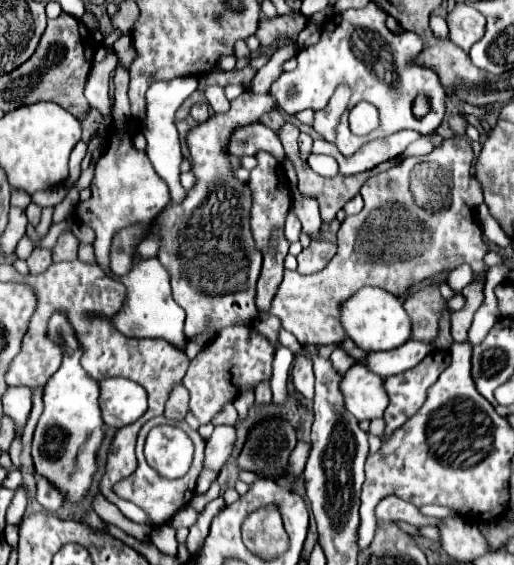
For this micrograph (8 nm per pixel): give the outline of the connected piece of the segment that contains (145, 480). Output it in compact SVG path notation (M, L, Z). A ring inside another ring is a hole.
M157 416L157 418L151 418L151 420L139 430L139 436L137 436L137 460L139 460L139 466L137 466L137 470L135 470L129 478L119 480L119 482L113 486L113 490L115 490L121 498L131 500L131 502L135 502L137 506L141 506L141 508L151 516L151 520L153 520L155 526L161 526L161 524L169 522L171 516L173 516L181 506L187 506L189 500L193 498L193 494L195 494L195 480L197 480L199 470L201 470L203 450L205 450L205 442L203 442L203 438L201 438L195 430L191 430L185 422L171 422L173 426L183 426L183 430L187 432L187 436L189 436L189 438L193 440L193 444L195 444L195 458L193 458L191 470L189 470L183 478L177 478L177 480L165 480L165 478L161 478L155 470L149 470L149 464L147 464L145 458L143 458L143 442L145 442L145 438L147 438L147 432L149 432L153 426L159 426L159 424L165 424L165 422L169 422L169 420L165 420L165 416Z

